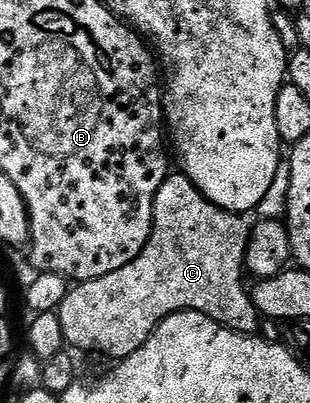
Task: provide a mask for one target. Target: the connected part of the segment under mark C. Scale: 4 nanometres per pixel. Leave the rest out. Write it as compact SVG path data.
M169 174L156 192L152 233L142 254L138 254L134 262L122 266L122 270L114 270L114 274L77 283L61 302L58 315L65 341L73 349L97 352L100 356L109 356L112 362L119 362L145 344L167 316L179 312L201 312L243 336L253 335L257 331L255 328L262 323L262 317L254 306L249 285L244 285L244 255L250 231L244 220L243 215L227 212L207 200L188 176Z

